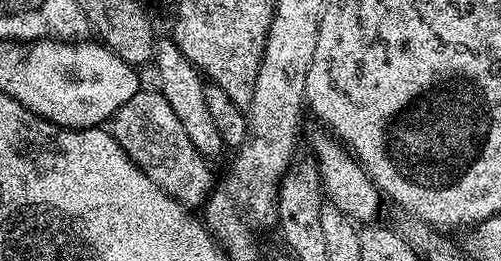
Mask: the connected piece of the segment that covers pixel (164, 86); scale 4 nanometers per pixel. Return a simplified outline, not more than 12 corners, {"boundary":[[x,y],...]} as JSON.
{"boundary":[[169,37],[157,39],[157,89],[207,159],[224,147],[207,83]]}

